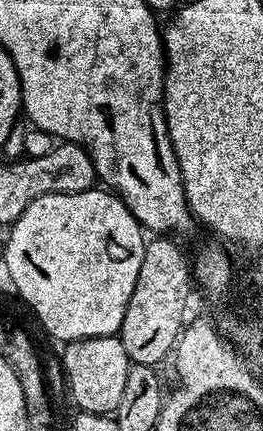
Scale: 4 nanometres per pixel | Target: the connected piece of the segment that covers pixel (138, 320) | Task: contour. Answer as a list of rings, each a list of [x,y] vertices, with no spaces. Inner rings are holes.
[[[158,236],[145,245],[137,283],[118,335],[131,363],[159,365],[173,351],[187,321],[186,310],[190,288],[194,286],[194,272],[190,258],[175,242],[175,239]]]

